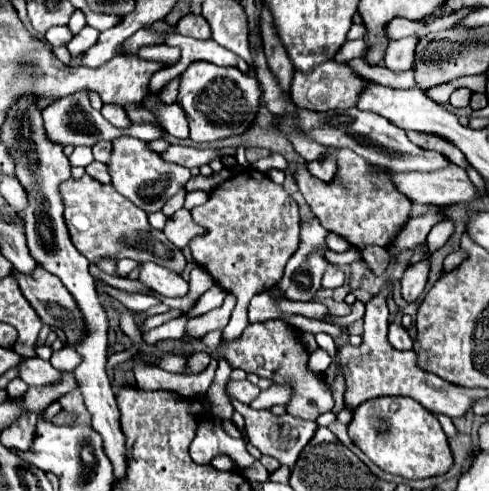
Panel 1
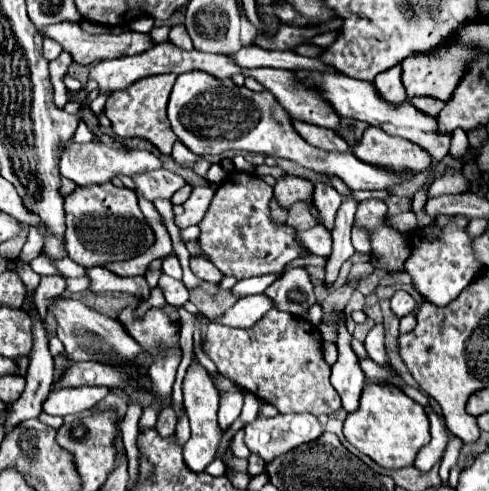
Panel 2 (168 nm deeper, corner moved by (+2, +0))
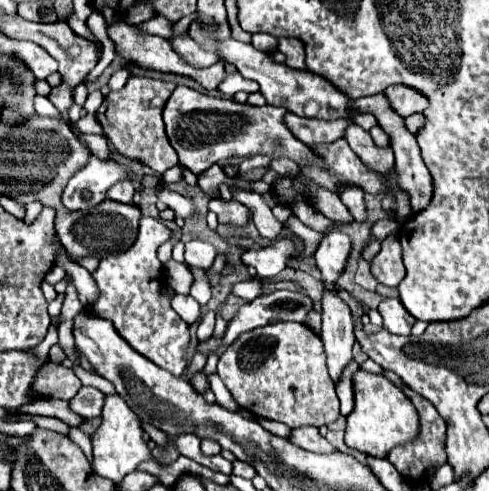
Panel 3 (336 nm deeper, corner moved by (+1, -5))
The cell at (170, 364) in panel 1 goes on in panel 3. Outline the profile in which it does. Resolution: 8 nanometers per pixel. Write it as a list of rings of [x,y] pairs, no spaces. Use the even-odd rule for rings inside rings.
[[[302,426],[302,428],[292,430],[290,442],[304,450],[310,450],[310,452],[320,452],[320,454],[334,452],[334,446],[318,434],[318,428],[312,428],[312,426]]]

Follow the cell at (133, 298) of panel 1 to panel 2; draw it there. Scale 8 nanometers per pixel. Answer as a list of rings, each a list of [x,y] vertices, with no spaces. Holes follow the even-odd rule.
[[[43,275],[41,283],[35,291],[35,303],[37,303],[37,311],[42,320],[45,321],[47,315],[47,305],[53,297],[59,297],[61,293],[67,291],[67,279],[61,275]]]

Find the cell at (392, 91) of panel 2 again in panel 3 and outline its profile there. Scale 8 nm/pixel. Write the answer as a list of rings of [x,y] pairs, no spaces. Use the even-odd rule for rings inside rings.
[[[376,94],[376,96],[366,96],[366,98],[358,98],[354,102],[348,104],[348,110],[352,114],[374,114],[378,124],[382,126],[382,130],[390,136],[390,146],[394,150],[396,156],[396,176],[398,176],[398,184],[400,190],[404,190],[408,194],[410,200],[410,208],[412,212],[420,212],[428,206],[428,202],[432,200],[432,178],[428,174],[428,168],[424,166],[422,158],[420,158],[420,148],[416,146],[416,138],[414,134],[410,134],[404,126],[404,120],[398,114],[392,114],[392,110],[388,110],[388,104],[384,102],[384,94]]]

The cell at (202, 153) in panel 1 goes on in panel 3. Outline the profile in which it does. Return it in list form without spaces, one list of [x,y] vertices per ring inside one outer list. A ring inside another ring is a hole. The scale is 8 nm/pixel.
[[[94,154],[88,164],[76,172],[62,194],[62,204],[68,212],[88,210],[104,200],[106,190],[122,180],[132,180],[132,174],[116,160],[98,160]]]

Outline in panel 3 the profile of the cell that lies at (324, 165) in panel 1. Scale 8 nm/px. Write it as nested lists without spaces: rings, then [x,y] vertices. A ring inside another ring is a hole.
[[[328,232],[314,254],[316,266],[322,272],[324,290],[336,292],[336,282],[342,276],[348,256],[352,252],[352,240],[344,232]]]

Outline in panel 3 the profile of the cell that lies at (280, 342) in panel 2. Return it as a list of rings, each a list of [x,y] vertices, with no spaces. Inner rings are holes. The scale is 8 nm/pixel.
[[[278,322],[244,334],[220,356],[218,376],[240,408],[258,418],[276,420],[290,428],[320,428],[340,416],[340,402],[326,368],[322,340],[304,324]]]

